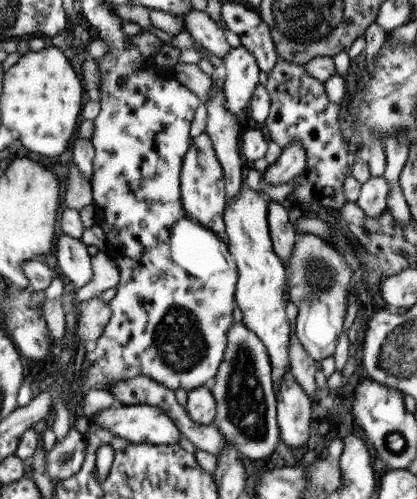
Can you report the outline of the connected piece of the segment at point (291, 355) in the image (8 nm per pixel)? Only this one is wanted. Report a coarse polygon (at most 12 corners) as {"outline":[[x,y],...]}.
{"outline":[[289,318],[289,372],[309,399],[317,395],[315,361],[295,337]]}

